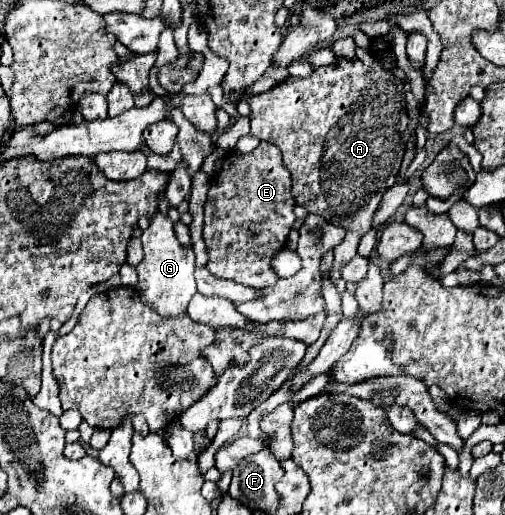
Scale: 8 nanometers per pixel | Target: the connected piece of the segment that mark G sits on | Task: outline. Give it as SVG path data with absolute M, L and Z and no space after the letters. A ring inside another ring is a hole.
M157 210L157 216L149 218L149 228L141 234L143 250L145 256L141 264L137 266L137 276L139 276L139 286L137 290L141 292L141 300L145 300L147 308L153 308L161 318L181 318L187 314L187 304L193 298L193 288L195 288L195 278L193 278L193 268L195 268L195 254L193 248L183 246L175 232L173 232L173 222L169 216L161 214Z

